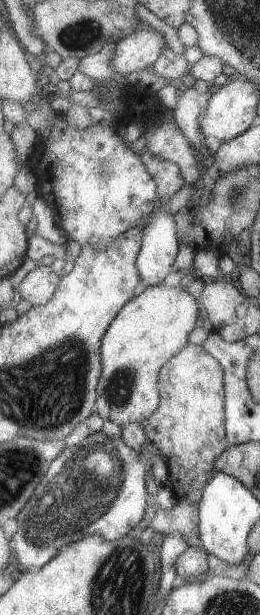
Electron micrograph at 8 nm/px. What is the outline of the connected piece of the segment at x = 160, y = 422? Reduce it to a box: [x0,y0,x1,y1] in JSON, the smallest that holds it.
[142,345,231,506]

